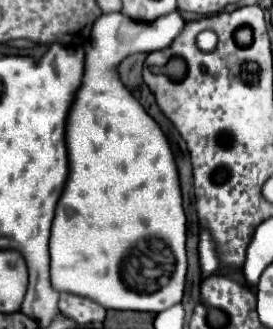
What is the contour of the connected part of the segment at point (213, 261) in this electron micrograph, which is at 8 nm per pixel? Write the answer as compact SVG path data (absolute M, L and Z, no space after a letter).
M201 230L201 240L199 240L199 258L201 258L201 270L203 270L203 278L211 276L217 272L219 264L217 264L217 256L213 252L213 240L209 236L207 230Z

